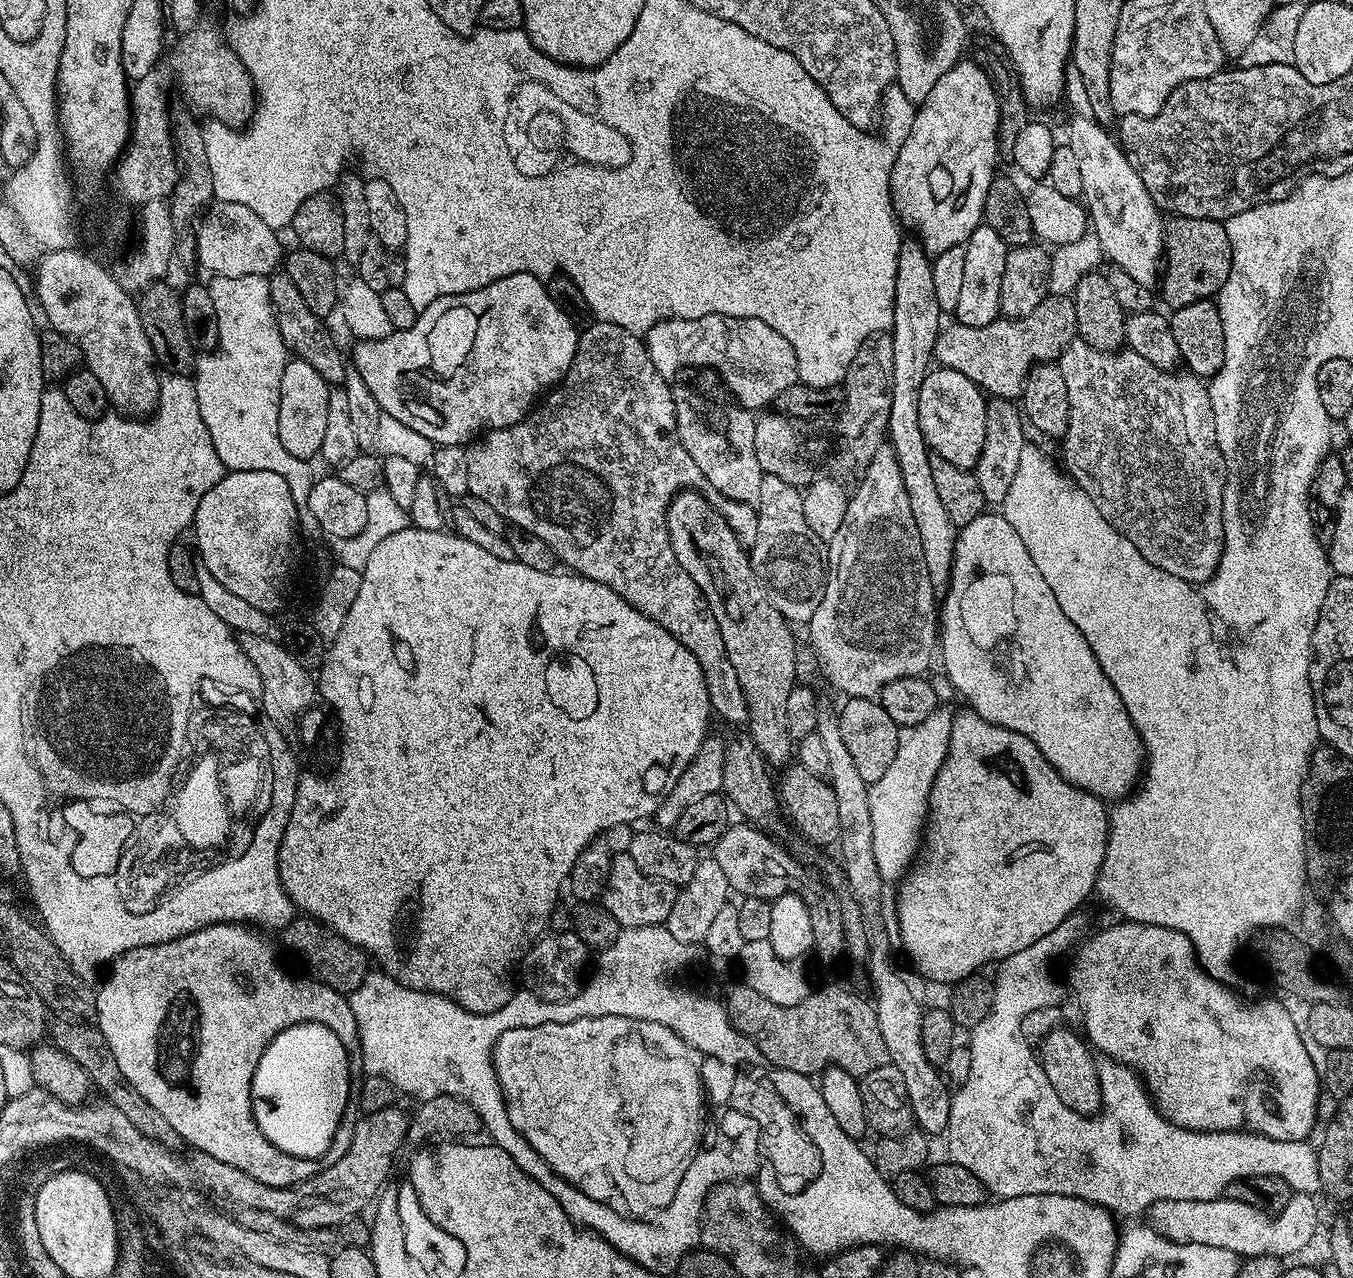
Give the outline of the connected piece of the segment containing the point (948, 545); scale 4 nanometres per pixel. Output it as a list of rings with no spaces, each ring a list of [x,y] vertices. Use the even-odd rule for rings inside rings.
[[[919,242],[911,243],[901,243],[898,258],[894,318],[890,329],[894,342],[894,390],[886,436],[890,446],[896,451],[898,466],[902,470],[902,482],[906,482],[906,498],[910,498],[910,510],[914,513],[914,526],[918,526],[918,538],[922,538],[922,555],[926,558],[930,582],[933,589],[944,590],[952,576],[958,529],[954,522],[950,522],[946,505],[942,503],[942,498],[934,487],[934,474],[930,471],[933,453],[924,441],[922,426],[918,422],[918,394],[934,364],[942,313],[938,298],[934,295],[932,260]]]

